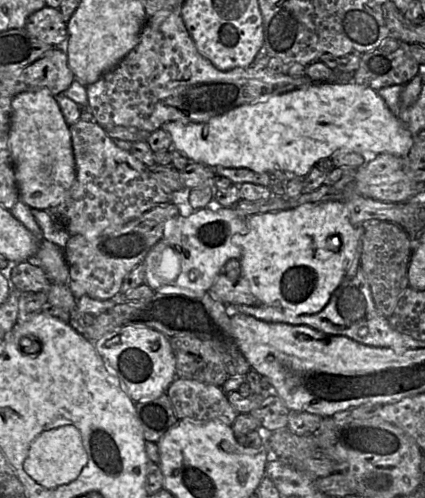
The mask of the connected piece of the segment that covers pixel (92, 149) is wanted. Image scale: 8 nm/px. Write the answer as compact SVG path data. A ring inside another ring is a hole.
M80 119L70 125L69 129L76 164L76 181L59 205L45 210L55 221L62 222L70 236L83 235L86 238L95 238L106 229L124 225L163 203L173 202L179 207L181 196L179 192L170 191L153 177L148 166L135 158L129 151L116 146L106 130L97 122L86 122Z

